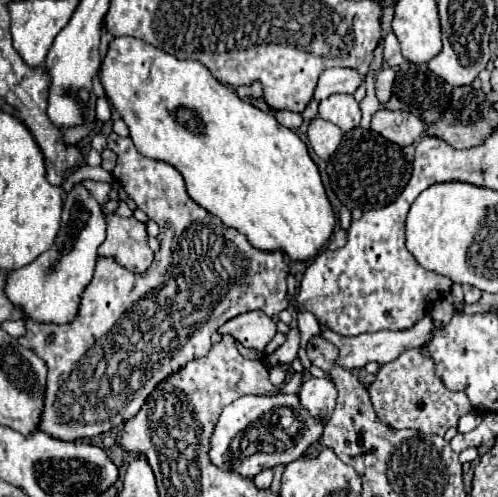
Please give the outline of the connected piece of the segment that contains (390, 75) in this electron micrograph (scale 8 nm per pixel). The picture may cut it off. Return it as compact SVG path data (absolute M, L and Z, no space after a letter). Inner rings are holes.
M382 68L376 74L376 96L380 100L380 104L386 104L390 94L392 94L392 84L394 84L394 70L392 68Z

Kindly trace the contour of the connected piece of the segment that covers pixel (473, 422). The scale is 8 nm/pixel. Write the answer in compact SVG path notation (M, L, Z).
M470 412L470 414L466 414L466 416L460 418L457 429L459 433L470 432L470 430L474 430L480 422L482 422L482 414L480 414L480 412Z

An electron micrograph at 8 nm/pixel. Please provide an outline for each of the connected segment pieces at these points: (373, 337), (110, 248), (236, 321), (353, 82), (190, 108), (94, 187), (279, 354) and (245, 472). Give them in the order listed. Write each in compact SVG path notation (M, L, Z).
M422 318L422 320L418 320L418 324L414 324L414 328L406 330L406 332L372 332L372 334L358 334L354 338L338 336L336 332L330 332L328 328L322 328L322 332L324 332L324 338L328 342L332 342L340 352L338 366L342 366L346 370L358 370L358 368L364 368L368 362L386 364L386 362L398 358L404 350L420 348L426 340L430 340L430 328L434 328L432 318Z
M118 214L106 216L106 240L100 244L100 256L114 256L118 264L132 272L144 272L154 258L154 252L148 248L146 226L136 218L122 218Z
M254 310L228 320L218 328L218 332L234 336L234 340L238 340L244 348L264 350L264 346L276 334L276 322L268 318L262 310Z
M328 68L320 74L316 90L314 90L314 100L324 100L330 94L354 94L356 88L360 86L362 78L358 72L350 68Z
M120 36L110 42L110 50L102 60L100 78L106 98L128 124L130 138L138 152L174 166L184 176L190 198L218 216L226 226L242 232L254 248L262 252L278 250L288 254L294 262L308 262L330 240L336 226L334 210L306 144L296 132L280 126L272 114L250 102L242 102L236 92L218 82L204 64L196 60L176 60L152 44Z
M86 180L84 184L86 184L86 188L88 188L88 190L90 190L94 196L96 196L96 200L98 200L100 204L104 204L104 202L108 202L110 199L110 184L106 184L106 182L92 182L92 180Z
M292 328L286 336L286 342L272 354L266 354L264 356L264 362L274 368L274 366L280 366L280 364L290 364L292 360L298 358L298 348L300 348L300 332L298 328Z
M296 394L242 396L222 410L222 414L214 426L214 432L210 436L208 456L210 456L210 462L222 470L236 472L242 478L254 478L256 474L260 474L266 468L274 468L278 464L286 466L286 464L298 460L302 456L302 452L306 452L306 444L312 444L314 440L318 440L322 436L322 428L324 428L322 420L310 420L310 416L306 416L306 412L302 412L302 406L298 404Z

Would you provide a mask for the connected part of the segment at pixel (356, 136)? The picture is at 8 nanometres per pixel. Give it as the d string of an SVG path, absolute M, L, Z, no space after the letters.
M358 126L344 134L338 150L330 156L326 172L330 176L330 184L338 200L348 208L362 208L366 212L382 208L398 198L398 192L402 192L402 188L410 180L412 160L414 160L414 146L400 148L396 144L386 142L374 130Z

